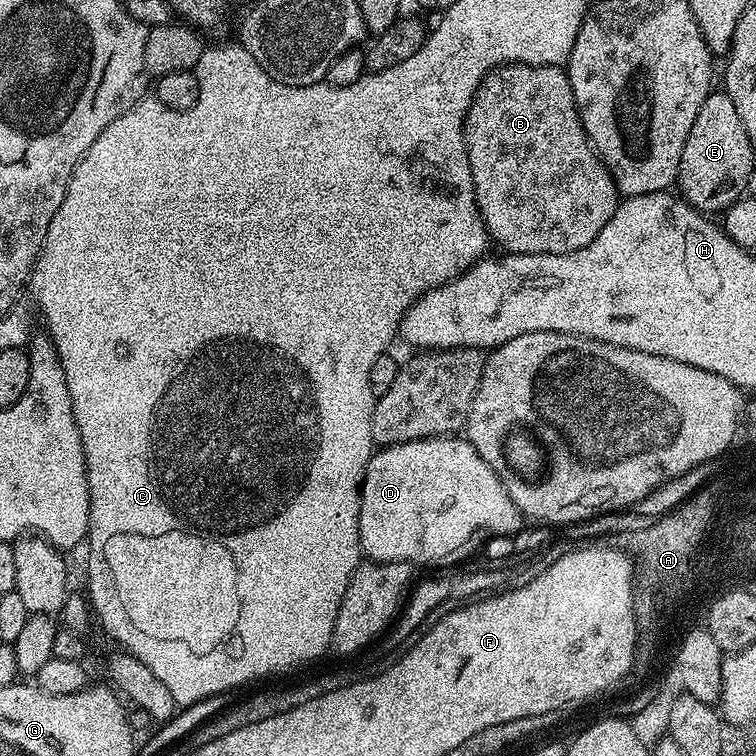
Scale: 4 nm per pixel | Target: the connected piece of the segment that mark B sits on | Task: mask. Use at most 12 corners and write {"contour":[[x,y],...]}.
{"contour":[[504,64],[464,119],[505,253],[590,246],[622,199],[567,71]]}

